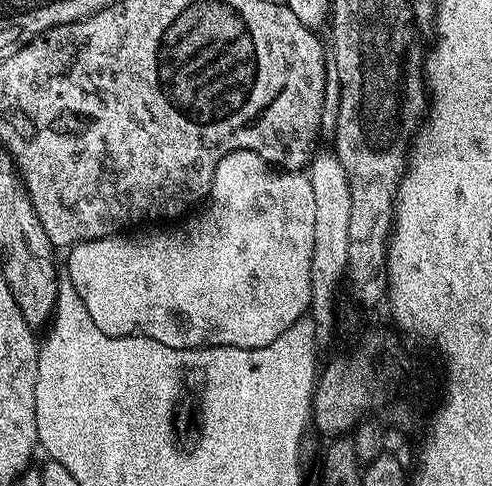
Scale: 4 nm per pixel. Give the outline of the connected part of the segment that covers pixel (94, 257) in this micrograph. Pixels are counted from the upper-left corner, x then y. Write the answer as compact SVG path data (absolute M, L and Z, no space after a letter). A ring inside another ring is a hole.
M236 150L224 154L224 158L220 158L220 162L214 171L214 177L210 183L210 191L208 199L205 201L206 209L199 214L195 220L183 219L183 224L175 223L173 226L158 226L155 232L146 232L143 236L126 236L130 234L119 234L116 236L105 236L99 240L89 240L88 242L80 242L73 245L69 249L70 257L66 260L66 268L64 264L64 272L70 275L70 284L73 295L77 296L83 306L88 310L88 314L92 318L92 322L96 322L96 326L100 326L100 330L109 336L147 336L156 342L164 342L164 346L172 346L173 348L200 348L203 346L232 346L233 348L259 348L260 346L268 346L268 342L276 342L276 338L280 338L280 334L284 334L284 330L291 328L296 321L303 319L307 315L310 306L310 271L312 270L312 233L316 222L316 205L312 199L312 182L309 175L303 174L298 170L279 170L275 165L270 164L264 158L260 158L260 154L256 154L252 150Z

